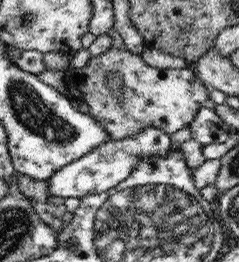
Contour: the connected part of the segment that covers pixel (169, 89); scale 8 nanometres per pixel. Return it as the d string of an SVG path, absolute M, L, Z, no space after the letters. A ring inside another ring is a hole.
M114 44L103 54L90 57L85 67L70 68L65 74L66 79L69 74L74 76L75 92L89 106L89 113L115 140L136 135L148 126L173 134L189 126L208 99L207 86L191 69L155 68L149 66L141 55L117 49ZM113 75L121 75L124 80L119 102L116 94L108 88L108 78Z

